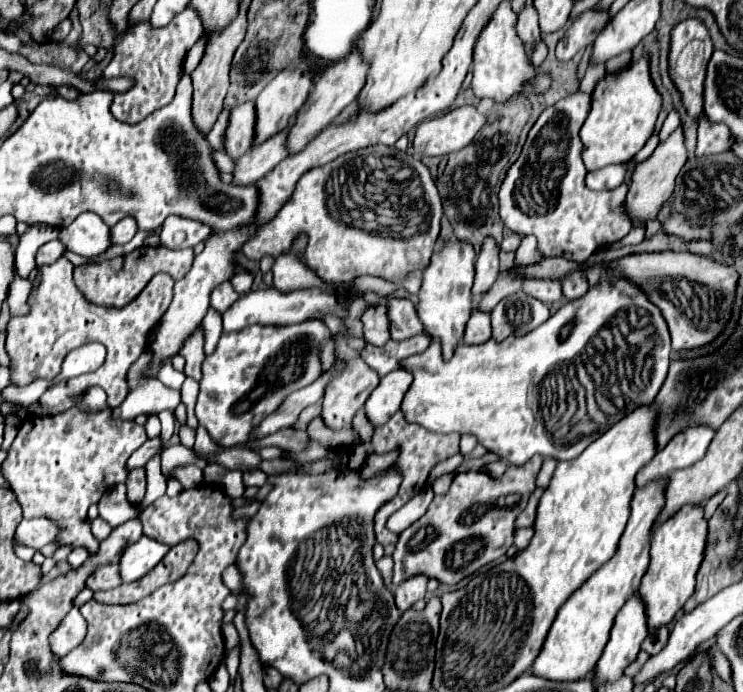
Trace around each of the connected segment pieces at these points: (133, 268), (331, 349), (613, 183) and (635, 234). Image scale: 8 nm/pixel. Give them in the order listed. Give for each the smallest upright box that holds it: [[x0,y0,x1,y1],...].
[[73,247,193,307],[321,339,335,374],[585,165,627,191],[611,225,645,249]]

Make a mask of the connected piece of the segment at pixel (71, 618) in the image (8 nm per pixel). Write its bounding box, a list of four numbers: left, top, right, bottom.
[49,607,87,659]

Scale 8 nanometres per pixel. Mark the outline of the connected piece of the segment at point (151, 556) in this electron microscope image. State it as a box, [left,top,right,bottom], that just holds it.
[121,537,169,583]

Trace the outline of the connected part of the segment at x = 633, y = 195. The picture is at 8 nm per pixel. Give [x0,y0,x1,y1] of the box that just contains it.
[627,125,687,221]

